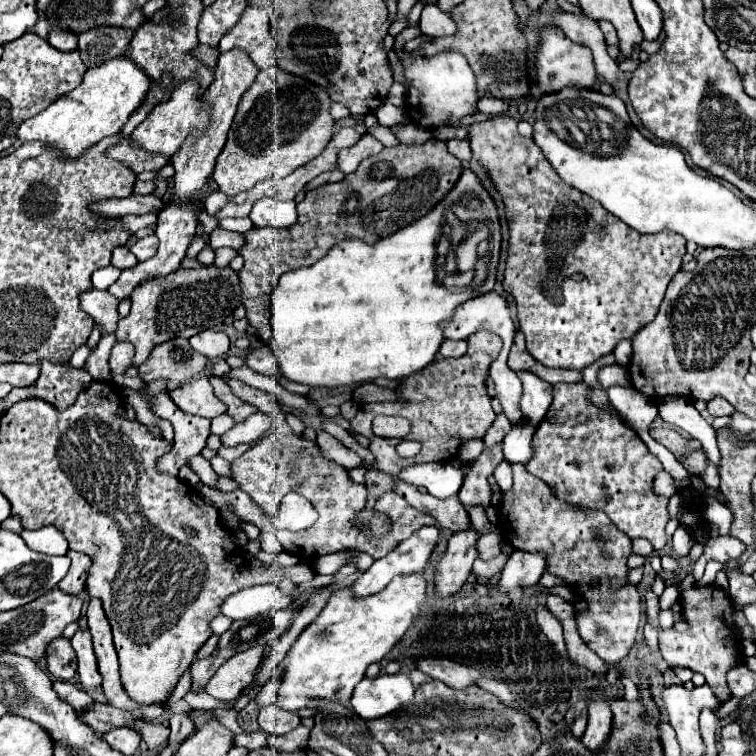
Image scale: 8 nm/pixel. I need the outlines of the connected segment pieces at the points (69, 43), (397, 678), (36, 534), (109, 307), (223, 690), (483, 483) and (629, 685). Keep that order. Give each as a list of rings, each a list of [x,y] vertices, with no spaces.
[[[55,27],[51,29],[49,33],[49,39],[47,39],[53,47],[57,47],[59,51],[73,51],[77,47],[77,35],[69,29],[61,29],[61,27]]]
[[[405,673],[379,675],[377,679],[365,677],[353,691],[351,705],[359,717],[379,719],[413,701],[415,691],[417,687]]]
[[[53,525],[41,527],[37,531],[23,531],[21,537],[33,551],[41,551],[47,555],[65,555],[69,549],[63,533]]]
[[[95,287],[87,289],[79,297],[81,297],[79,299],[81,309],[89,313],[103,327],[103,333],[111,333],[117,329],[117,321],[119,321],[119,313],[117,313],[119,299],[117,297],[113,297],[107,291],[99,291]]]
[[[255,645],[247,651],[233,655],[225,665],[217,669],[217,673],[207,683],[205,691],[215,699],[225,699],[225,701],[239,699],[243,689],[247,689],[253,683],[265,651],[267,645]]]
[[[497,443],[493,447],[485,447],[483,453],[469,467],[465,467],[465,481],[459,491],[459,501],[465,507],[489,505],[489,497],[491,497],[489,475],[501,461],[503,461],[503,451],[501,445]]]
[[[623,676],[619,678],[624,685],[623,695],[625,695],[625,701],[629,701],[629,703],[637,701],[637,699],[639,699],[639,693],[636,685],[629,678]]]

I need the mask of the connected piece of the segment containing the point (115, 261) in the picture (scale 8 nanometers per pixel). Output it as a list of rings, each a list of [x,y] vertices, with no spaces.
[[[127,246],[115,247],[112,252],[111,264],[121,270],[134,267],[138,263],[134,254]]]

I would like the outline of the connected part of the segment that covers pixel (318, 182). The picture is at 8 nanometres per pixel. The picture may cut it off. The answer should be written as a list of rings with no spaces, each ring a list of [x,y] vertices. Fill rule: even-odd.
[[[327,171],[315,177],[306,186],[305,190],[310,191],[327,183],[335,183],[335,181],[341,181],[345,175],[341,171]]]

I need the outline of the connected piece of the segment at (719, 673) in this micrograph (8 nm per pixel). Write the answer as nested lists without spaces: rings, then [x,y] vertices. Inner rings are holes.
[[[689,587],[681,591],[679,605],[683,613],[683,621],[687,623],[687,629],[673,635],[673,629],[659,631],[659,651],[669,667],[687,667],[695,673],[701,673],[707,679],[707,685],[713,689],[715,697],[725,703],[731,697],[729,685],[727,685],[727,673],[741,665],[741,643],[733,637],[737,631],[735,619],[733,619],[733,603],[725,589],[721,587]]]

